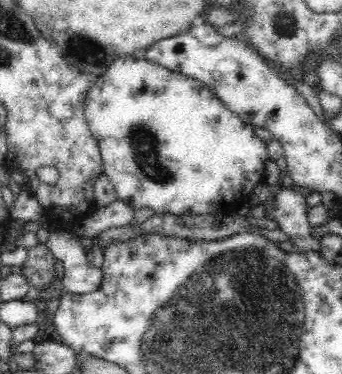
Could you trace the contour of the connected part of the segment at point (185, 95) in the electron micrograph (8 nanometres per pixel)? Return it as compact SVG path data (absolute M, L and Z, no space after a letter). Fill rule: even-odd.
M123 55L118 57L107 68L107 71L96 79L95 85L83 101L83 108L85 108L87 127L91 130L93 138L97 140L101 152L104 174L114 185L118 199L123 200L123 203L135 210L139 207L151 207L157 214L170 213L176 216L181 214L203 215L215 212L237 213L244 203L249 203L251 192L254 191L255 187L259 183L265 183L265 163L270 160L267 154L268 142L257 137L254 126L246 124L240 117L231 113L223 105L223 102L213 94L213 91L198 79L187 77L153 61L147 61L146 58L139 59L132 55Z

